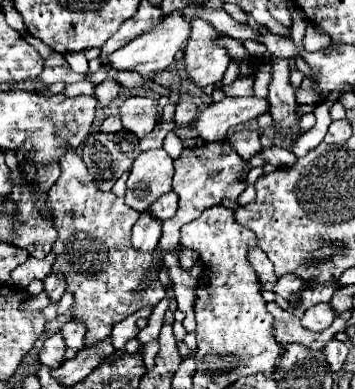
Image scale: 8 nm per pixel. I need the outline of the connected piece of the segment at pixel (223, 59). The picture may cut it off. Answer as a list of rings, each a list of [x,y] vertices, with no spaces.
[[[201,18],[191,22],[191,38],[185,50],[185,64],[193,82],[201,88],[221,82],[231,62],[229,52],[217,42],[219,36],[221,32],[217,32],[211,22]]]

